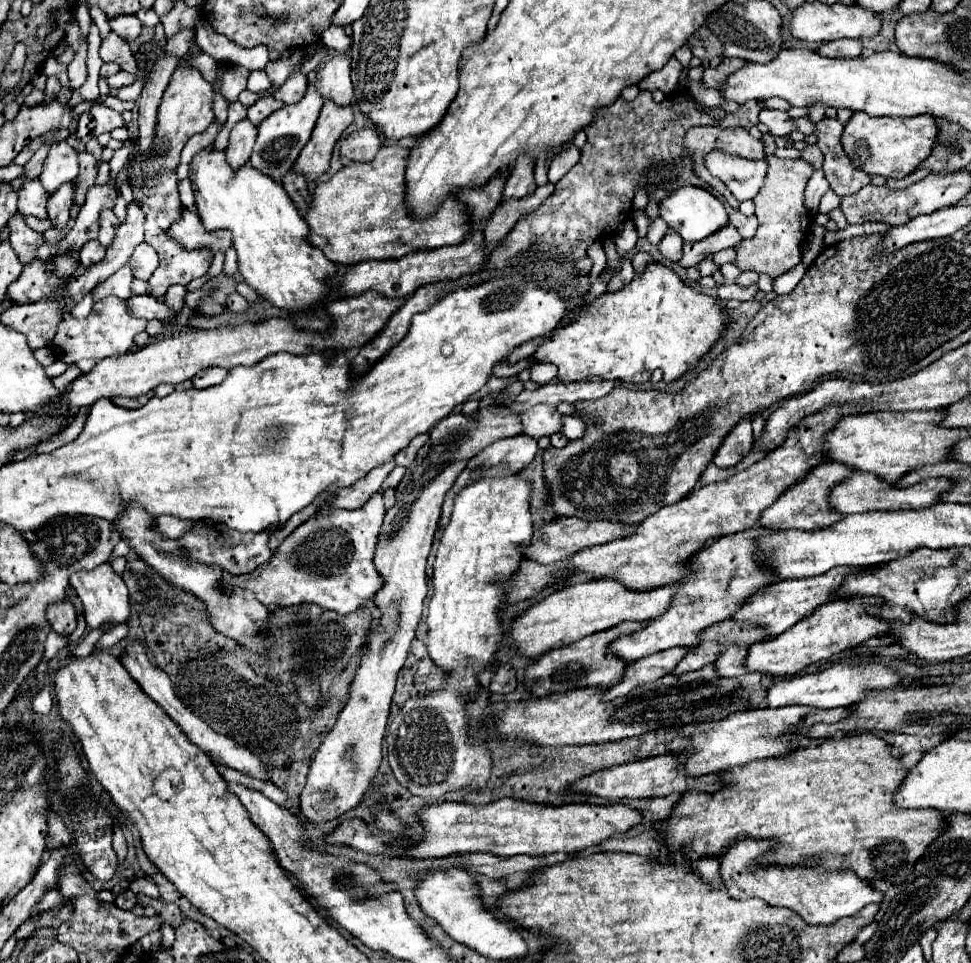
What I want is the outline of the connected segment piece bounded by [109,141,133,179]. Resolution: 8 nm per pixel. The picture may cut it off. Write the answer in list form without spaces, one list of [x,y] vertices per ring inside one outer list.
[[[127,141],[127,143],[123,143],[121,149],[115,151],[115,155],[113,155],[111,163],[109,163],[109,165],[111,165],[111,179],[115,179],[115,177],[119,175],[119,171],[127,165],[127,161],[129,161],[129,157],[131,157],[131,149],[133,149],[133,143]]]

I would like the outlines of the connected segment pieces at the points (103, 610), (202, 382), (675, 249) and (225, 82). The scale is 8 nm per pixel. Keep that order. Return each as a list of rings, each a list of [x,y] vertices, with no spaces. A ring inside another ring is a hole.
[[[103,563],[103,565],[95,567],[89,573],[75,573],[75,577],[71,577],[71,587],[77,591],[79,599],[83,601],[85,621],[91,629],[101,629],[101,627],[107,627],[107,625],[127,623],[129,611],[131,611],[127,587],[125,587],[123,579],[113,573],[109,563]]]
[[[211,367],[211,369],[203,369],[199,375],[193,377],[193,387],[195,389],[207,389],[213,385],[219,385],[225,377],[227,377],[227,369],[219,369],[219,367]]]
[[[669,229],[667,235],[663,237],[663,241],[659,243],[659,251],[669,261],[679,261],[681,253],[683,253],[683,239],[681,239],[681,235],[675,229]]]
[[[231,67],[229,73],[223,73],[219,79],[219,91],[227,103],[235,103],[239,93],[247,87],[249,71],[245,67]]]

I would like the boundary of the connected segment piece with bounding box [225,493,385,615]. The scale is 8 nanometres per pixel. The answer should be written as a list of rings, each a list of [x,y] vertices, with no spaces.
[[[375,493],[361,509],[333,509],[329,515],[313,517],[299,525],[299,529],[283,541],[275,555],[249,575],[249,581],[225,575],[225,583],[253,591],[267,607],[315,603],[343,615],[357,611],[365,605],[365,601],[371,601],[385,583],[373,565],[383,517],[385,507],[379,493]]]

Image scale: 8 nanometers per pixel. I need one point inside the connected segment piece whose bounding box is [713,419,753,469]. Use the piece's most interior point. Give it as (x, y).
(738, 443)

